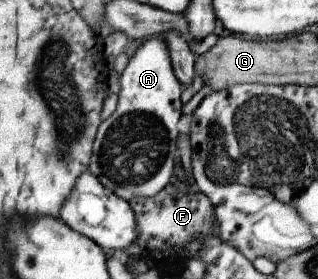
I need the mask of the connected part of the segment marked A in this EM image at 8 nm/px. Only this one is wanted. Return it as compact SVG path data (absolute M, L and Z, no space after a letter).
M153 36L145 40L120 75L120 92L117 95L115 113L100 123L92 145L89 172L93 177L97 177L97 181L106 190L125 201L131 201L136 197L155 197L170 184L176 168L178 138L181 136L177 123L182 117L183 91L183 85L175 77L164 38Z

